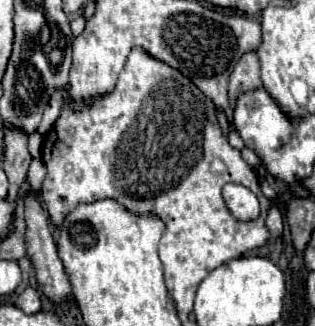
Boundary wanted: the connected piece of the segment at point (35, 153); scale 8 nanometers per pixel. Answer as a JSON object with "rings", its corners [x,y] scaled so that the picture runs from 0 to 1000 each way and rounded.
{"rings":[[[111,405],[92,417],[92,466],[105,488],[130,485],[137,429],[140,420],[121,405]]]}

